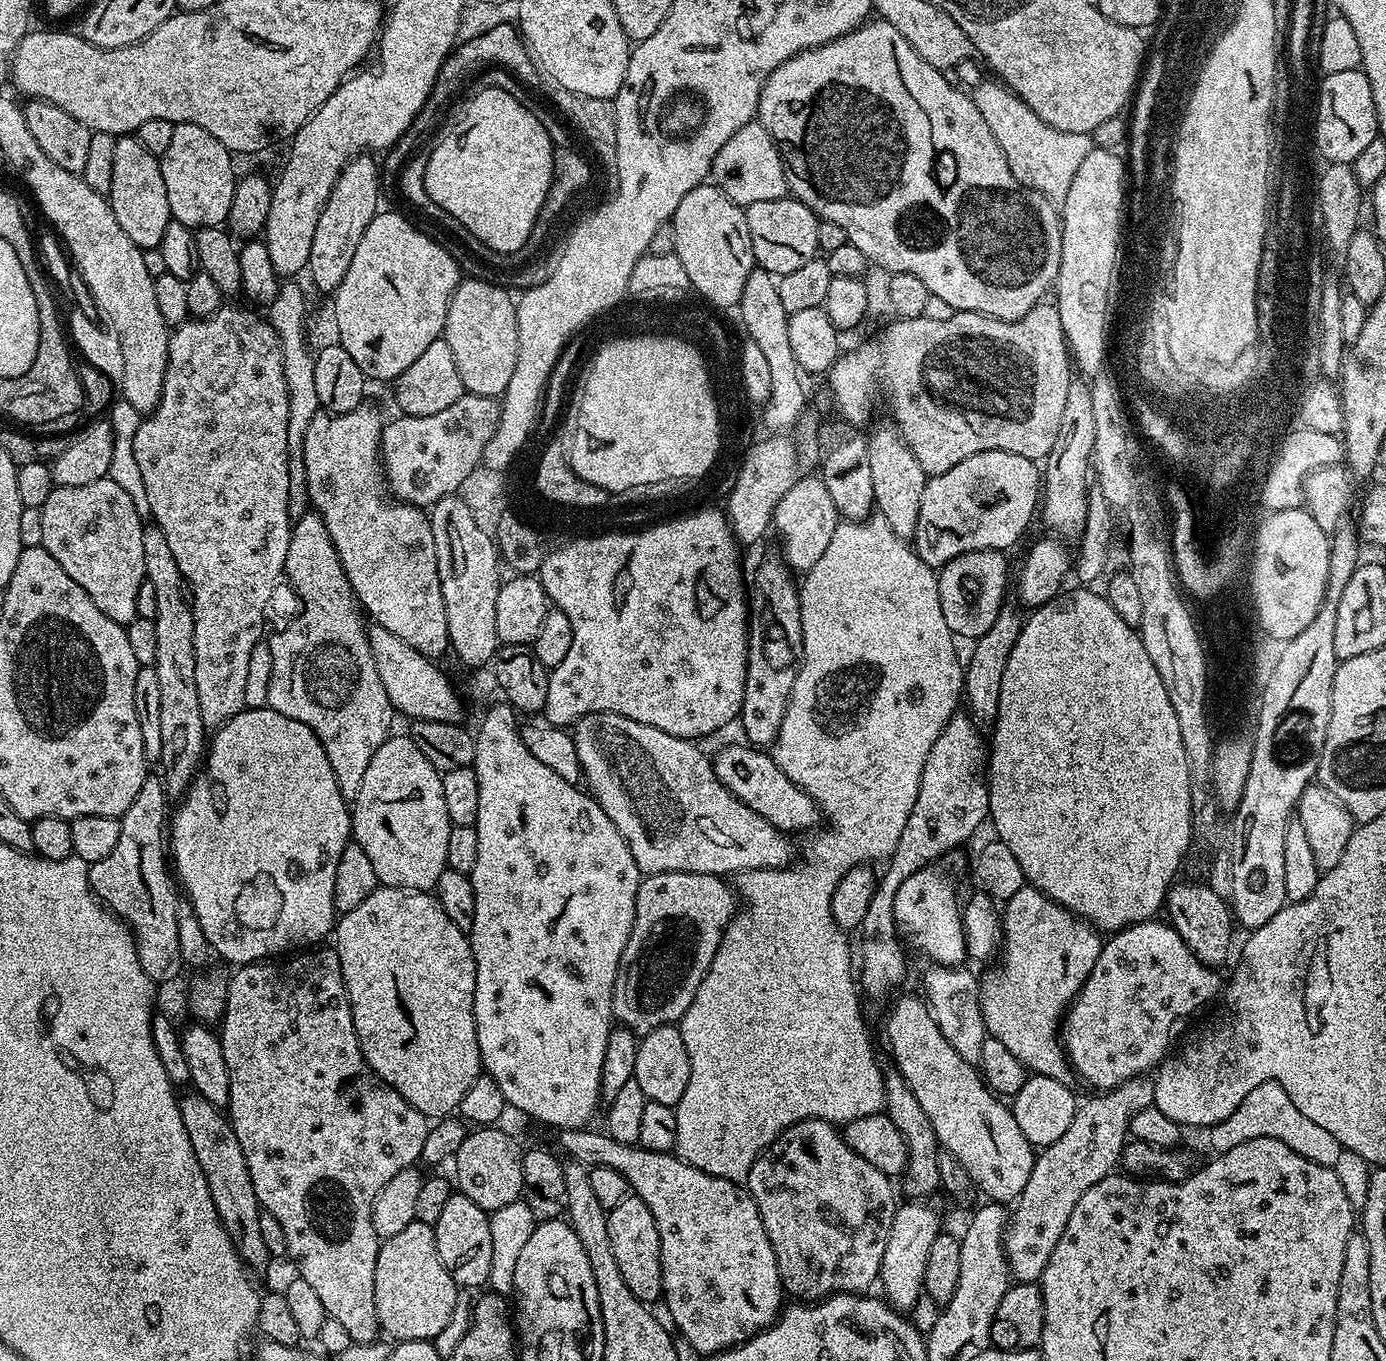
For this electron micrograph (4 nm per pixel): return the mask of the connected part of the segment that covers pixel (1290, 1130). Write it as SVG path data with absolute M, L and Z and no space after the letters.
M1273 1080L1262 1082L1262 1086L1254 1086L1254 1090L1242 1098L1238 1110L1234 1110L1230 1118L1213 1124L1207 1129L1206 1136L1209 1146L1213 1148L1211 1151L1216 1154L1242 1146L1242 1142L1250 1142L1250 1138L1278 1138L1278 1142L1290 1146L1294 1154L1302 1154L1302 1158L1310 1158L1310 1162L1318 1162L1318 1166L1327 1168L1334 1168L1341 1151L1338 1138L1333 1138L1325 1128L1306 1118L1306 1114L1290 1102L1290 1094L1286 1094L1286 1090L1282 1090L1282 1086Z

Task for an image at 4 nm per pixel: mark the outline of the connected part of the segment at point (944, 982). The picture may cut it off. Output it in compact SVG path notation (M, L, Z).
M943 964L928 966L924 972L925 993L923 992L923 995L926 997L926 1003L942 1038L946 1038L946 1042L950 1042L950 1046L954 1046L954 1050L958 1050L958 1054L962 1054L962 1058L966 1062L979 1065L982 1042L986 1039L982 1006L980 1005L980 982L966 969L967 967L964 966L945 966Z

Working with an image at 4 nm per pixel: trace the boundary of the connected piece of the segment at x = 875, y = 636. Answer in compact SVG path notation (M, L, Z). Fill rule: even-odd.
M873 514L863 520L841 522L834 530L834 538L830 538L830 546L826 546L822 558L814 562L799 585L802 610L800 669L798 678L794 678L776 740L770 745L770 755L778 770L782 770L790 782L816 800L826 817L826 824L828 820L828 828L821 827L815 833L817 836L809 842L804 852L808 859L805 864L793 863L786 868L751 868L749 872L739 873L737 880L740 881L735 881L734 888L742 901L742 907L725 928L722 942L714 954L714 962L710 962L710 970L706 970L706 978L702 978L702 986L698 986L698 994L694 994L694 1002L690 1002L686 1014L678 1022L682 1042L686 1042L686 1054L690 1058L690 1082L686 1086L686 1094L682 1094L680 1101L674 1105L678 1130L681 1134L700 1132L700 1148L681 1147L678 1155L687 1164L701 1168L706 1174L737 1182L747 1181L756 1159L790 1126L803 1120L825 1120L843 1126L858 1118L885 1111L884 1068L876 1061L876 1052L872 1049L872 1040L868 1037L868 1028L860 1013L862 996L854 975L854 948L848 945L844 937L847 936L845 929L839 928L834 922L832 895L838 882L842 882L844 875L854 865L891 857L892 851L898 846L898 838L902 838L906 818L910 818L910 810L914 810L918 786L922 782L922 766L926 766L926 754L930 754L930 746L938 742L938 734L942 734L948 719L959 709L956 707L961 707L964 664L962 656L956 653L957 637L950 626L946 626L946 617L942 614L942 598L938 598L939 581L937 569L922 562L922 558L916 555L915 547L890 530L884 516Z

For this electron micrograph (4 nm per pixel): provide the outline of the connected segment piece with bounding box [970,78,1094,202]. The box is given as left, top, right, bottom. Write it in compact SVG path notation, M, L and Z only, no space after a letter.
M985 78L978 87L971 89L970 95L974 106L978 106L978 114L982 114L986 126L990 126L990 134L994 134L994 138L998 138L998 146L1002 146L1002 154L1006 154L1010 174L1014 174L1014 178L1018 178L1020 187L1046 196L1053 202L1064 201L1066 190L1070 190L1070 182L1074 182L1074 173L1078 171L1082 158L1086 158L1086 154L1090 154L1090 150L1094 146L1093 137L1086 132L1054 130L1054 126L1042 122L1042 118L1038 118L1038 114L1034 114L1034 110L1030 110L1030 106L1026 106L1022 102L1022 98L1018 98L1003 83L997 82L995 79Z

